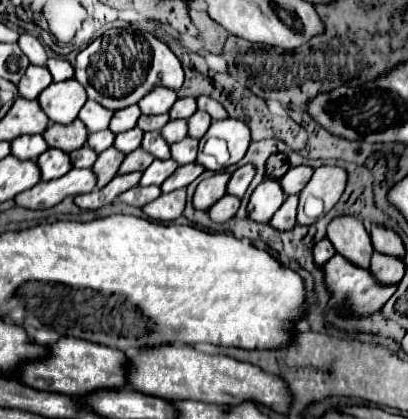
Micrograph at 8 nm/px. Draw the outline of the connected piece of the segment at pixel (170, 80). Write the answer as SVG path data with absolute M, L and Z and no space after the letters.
M119 34L111 40L97 38L77 54L75 80L87 90L87 98L109 110L123 110L137 104L155 88L179 90L183 86L183 68L177 56L153 34Z

